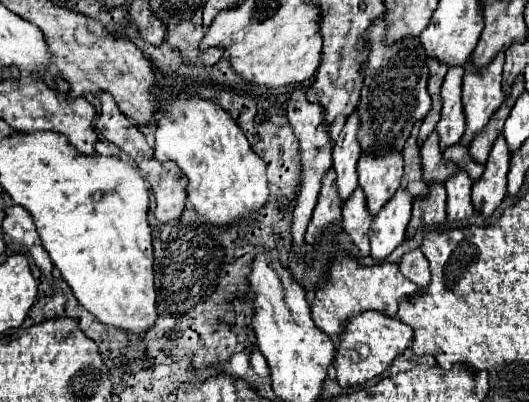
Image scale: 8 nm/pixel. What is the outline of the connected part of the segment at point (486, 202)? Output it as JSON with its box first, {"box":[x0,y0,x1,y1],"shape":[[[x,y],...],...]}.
{"box":[472,136,510,218],"shape":[[[504,136],[494,142],[488,156],[482,178],[472,186],[472,204],[478,214],[490,218],[506,196],[506,174],[510,164],[510,152]]]}

